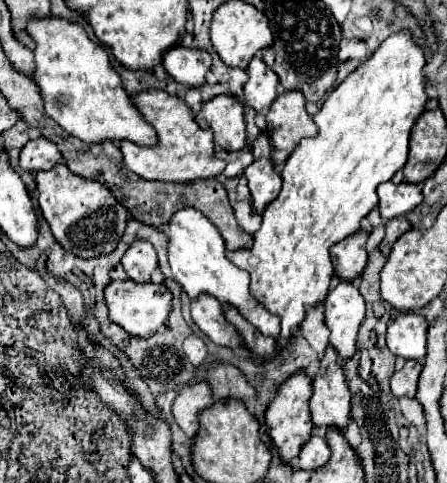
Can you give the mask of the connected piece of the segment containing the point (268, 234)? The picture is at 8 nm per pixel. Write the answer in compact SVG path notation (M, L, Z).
M399 31L399 33L393 33L391 37L387 37L379 49L363 63L359 65L341 85L337 85L331 95L325 99L323 107L317 111L317 115L313 117L319 133L315 137L309 137L309 139L301 139L301 143L295 147L295 151L289 155L289 159L285 161L283 165L283 171L281 171L281 177L283 177L283 189L281 193L277 195L277 199L273 199L265 211L263 211L263 225L257 233L253 233L253 245L249 249L239 249L239 251L227 251L227 259L237 265L239 269L247 271L249 277L251 277L251 295L255 297L257 303L261 303L269 313L277 315L281 319L281 335L279 339L291 339L291 329L293 327L299 327L299 323L305 319L307 315L307 309L309 307L317 307L325 301L327 297L327 291L329 291L329 283L331 283L331 277L333 277L333 261L331 261L331 253L329 249L343 241L345 237L349 237L351 233L355 233L359 229L359 223L361 219L377 205L377 187L385 181L389 181L395 171L403 169L405 161L407 161L407 143L409 143L409 133L411 133L411 127L415 123L415 119L421 115L421 111L425 109L425 101L427 101L427 95L425 95L425 83L427 79L423 77L423 65L425 65L425 55L423 51L415 45L415 41L411 39L411 33L409 31Z

